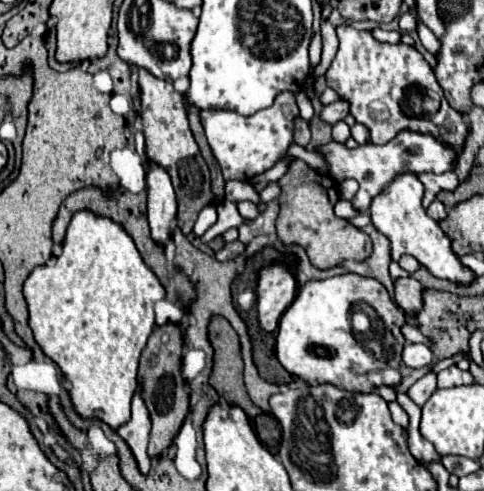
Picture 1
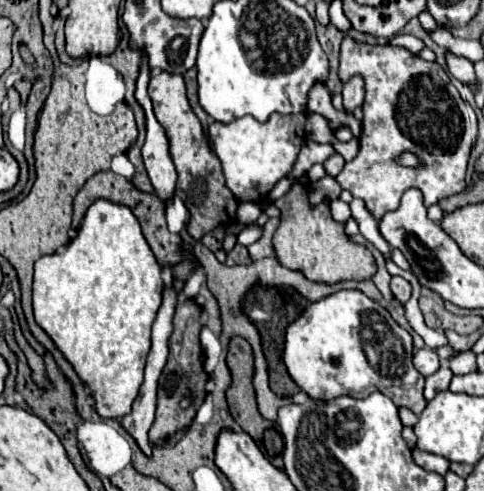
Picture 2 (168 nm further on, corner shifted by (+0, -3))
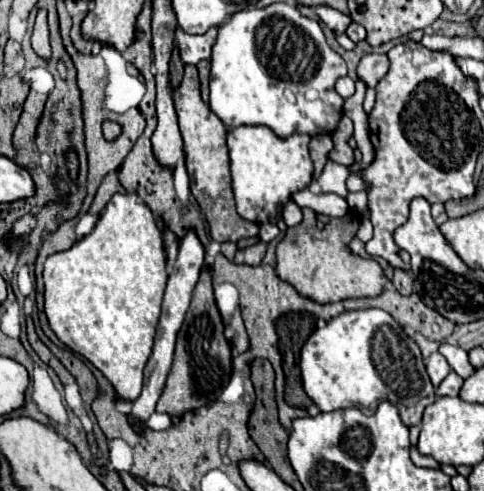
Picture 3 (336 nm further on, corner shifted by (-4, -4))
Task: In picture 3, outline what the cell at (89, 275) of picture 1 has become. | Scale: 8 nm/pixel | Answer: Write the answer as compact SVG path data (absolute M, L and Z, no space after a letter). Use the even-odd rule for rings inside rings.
M115 194L101 212L91 234L69 250L51 254L43 268L45 314L55 336L75 354L87 358L115 388L117 396L135 402L143 388L143 370L153 352L155 328L161 316L161 300L167 284L163 236L151 210L137 194Z

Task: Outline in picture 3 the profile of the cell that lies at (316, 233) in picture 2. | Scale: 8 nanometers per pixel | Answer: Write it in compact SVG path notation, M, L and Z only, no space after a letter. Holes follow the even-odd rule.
M303 208L303 220L297 226L287 228L285 238L277 244L277 276L289 282L299 290L299 294L315 300L315 302L337 302L339 298L357 298L357 296L377 296L381 294L387 278L383 268L373 258L361 258L353 254L347 246L359 228L361 216L337 220L337 226L325 224L325 228L317 228L315 212L311 208Z

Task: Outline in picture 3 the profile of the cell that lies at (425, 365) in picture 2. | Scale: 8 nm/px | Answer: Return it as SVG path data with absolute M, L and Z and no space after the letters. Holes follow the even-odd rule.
M433 352L433 354L427 358L425 366L427 366L427 374L429 374L433 386L439 386L439 382L451 372L447 360L445 360L439 352Z

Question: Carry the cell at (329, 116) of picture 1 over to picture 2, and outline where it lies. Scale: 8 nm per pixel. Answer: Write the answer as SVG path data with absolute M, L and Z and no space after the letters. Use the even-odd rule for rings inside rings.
M355 75L355 77L351 77L343 85L343 105L345 105L345 111L353 111L355 107L359 107L363 103L363 97L365 97L363 77Z

